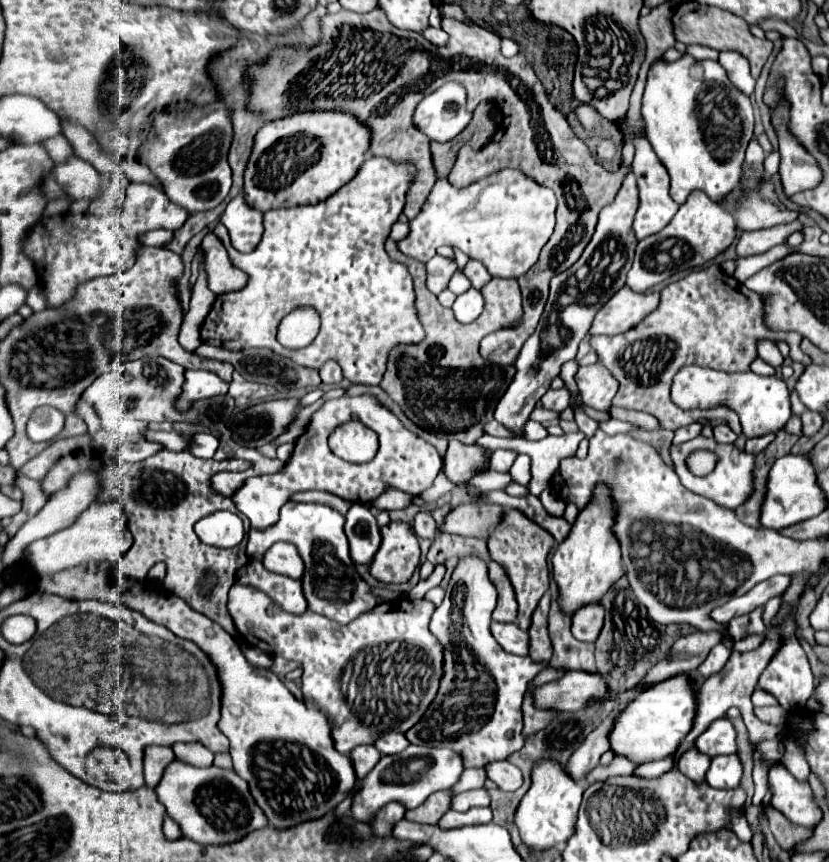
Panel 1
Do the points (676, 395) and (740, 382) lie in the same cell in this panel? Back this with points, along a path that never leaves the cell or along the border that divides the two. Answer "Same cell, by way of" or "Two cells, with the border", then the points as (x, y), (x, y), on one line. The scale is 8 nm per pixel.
Same cell, by way of (708, 389)

